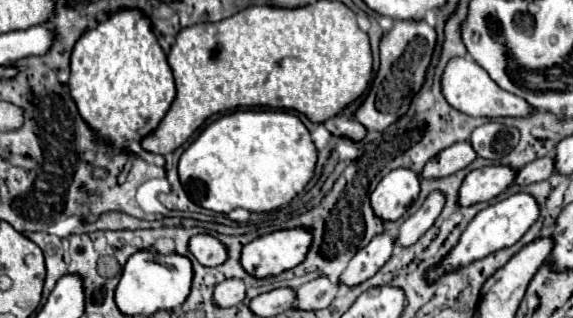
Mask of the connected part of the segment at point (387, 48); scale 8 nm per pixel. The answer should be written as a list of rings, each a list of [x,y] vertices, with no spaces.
[[[399,20],[399,22],[395,22],[393,30],[383,36],[381,46],[379,46],[381,48],[381,68],[373,80],[373,86],[371,86],[367,98],[355,112],[355,118],[367,130],[383,132],[409,110],[413,96],[425,84],[425,72],[431,64],[435,44],[437,44],[437,32],[425,20],[419,20],[419,22]]]

